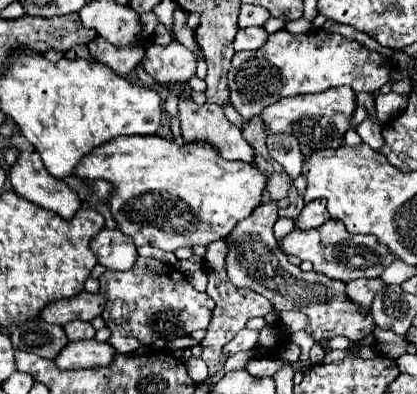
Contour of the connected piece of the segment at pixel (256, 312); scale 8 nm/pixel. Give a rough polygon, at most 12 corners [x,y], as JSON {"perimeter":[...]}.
{"perimeter":[[228,238],[206,246],[208,296],[216,302],[202,360],[222,370],[224,344],[250,318],[274,310],[264,296],[236,288],[224,270]]}

